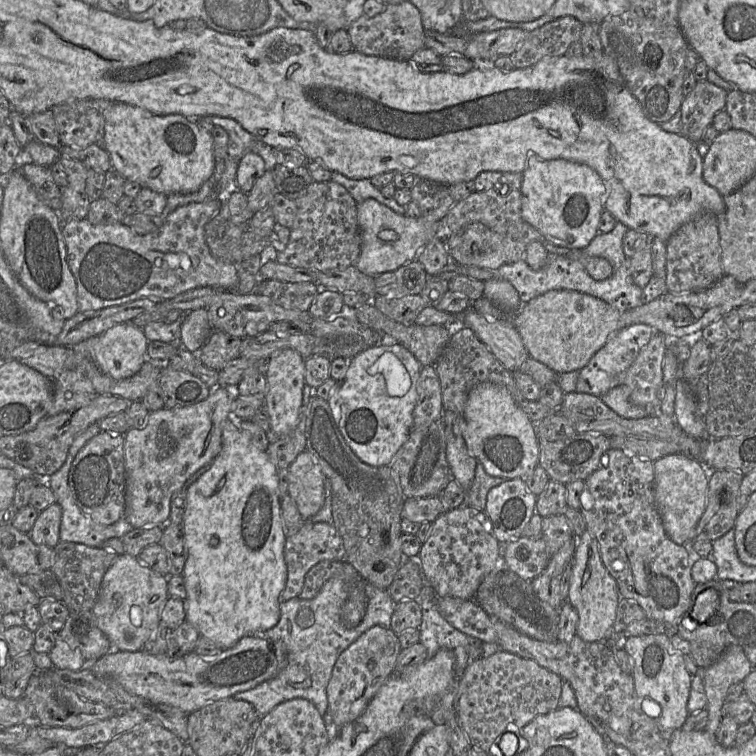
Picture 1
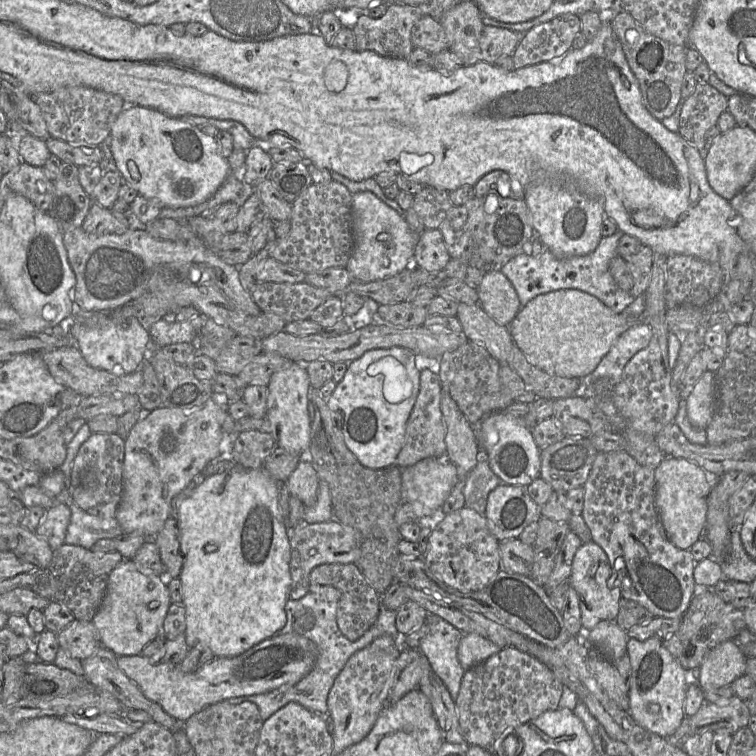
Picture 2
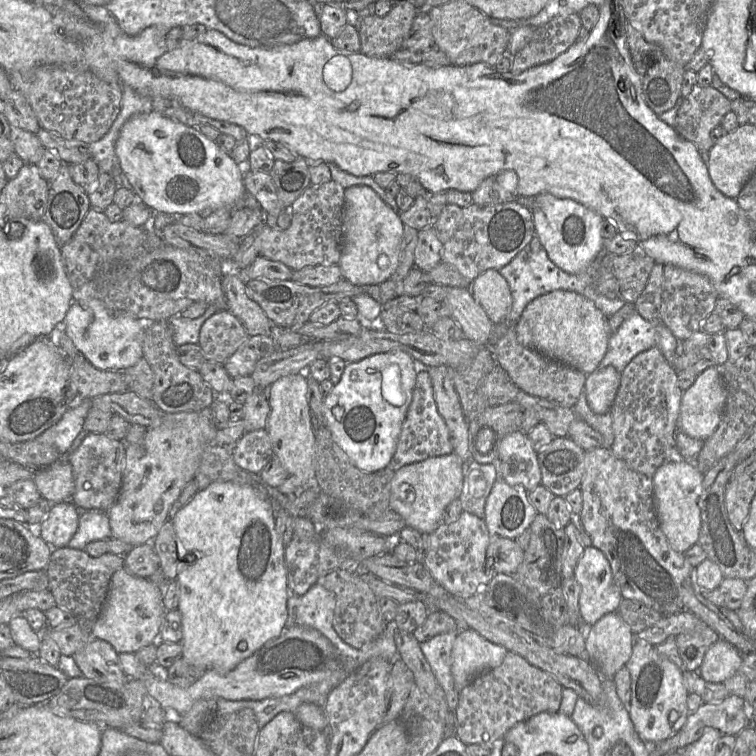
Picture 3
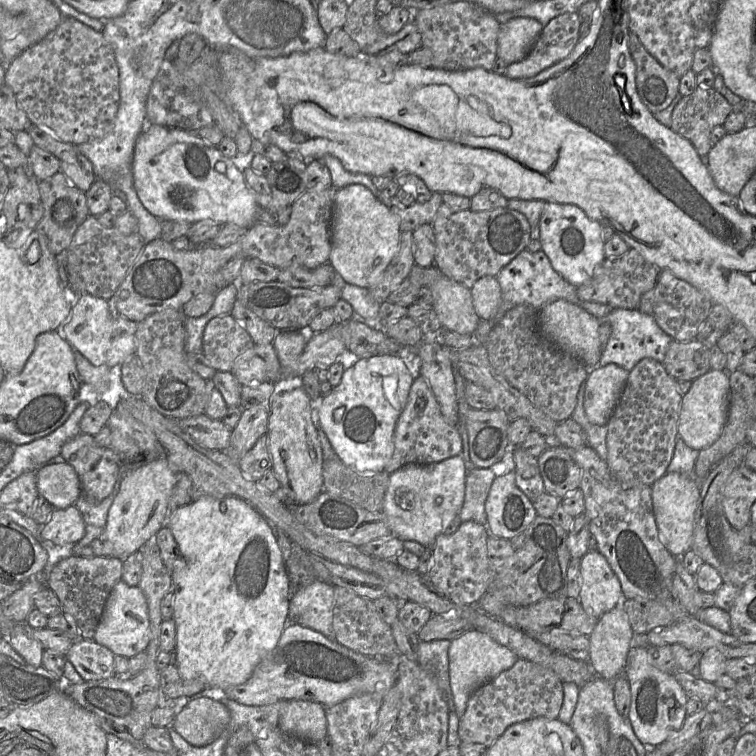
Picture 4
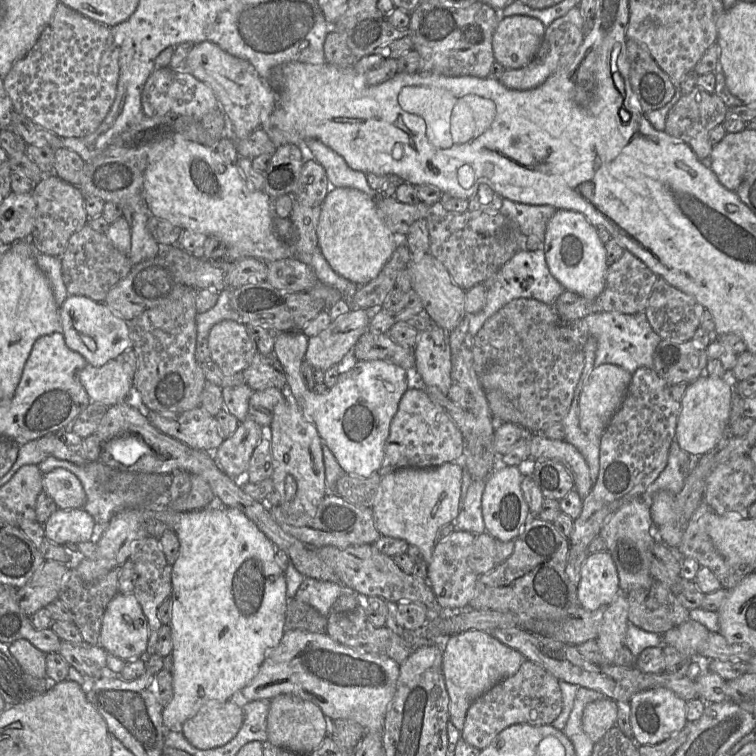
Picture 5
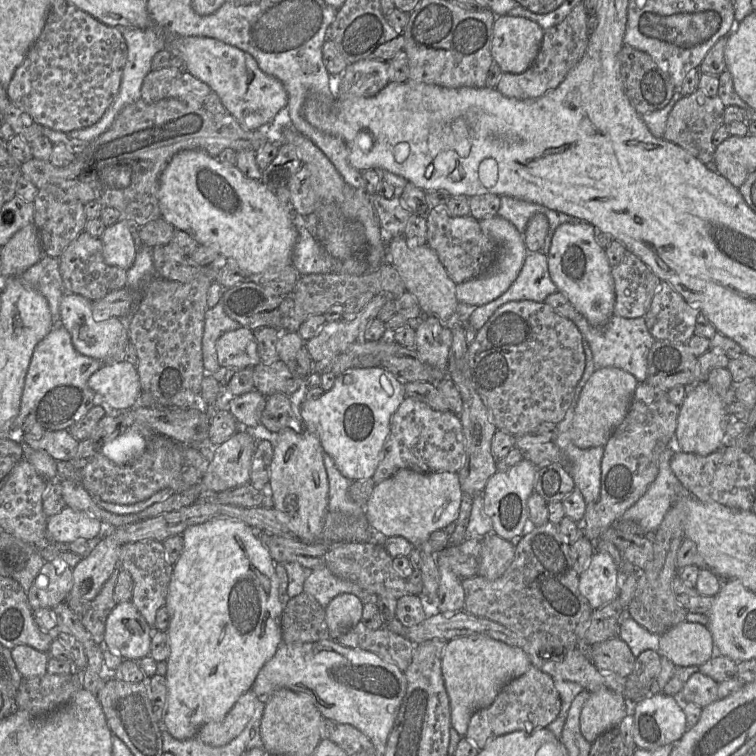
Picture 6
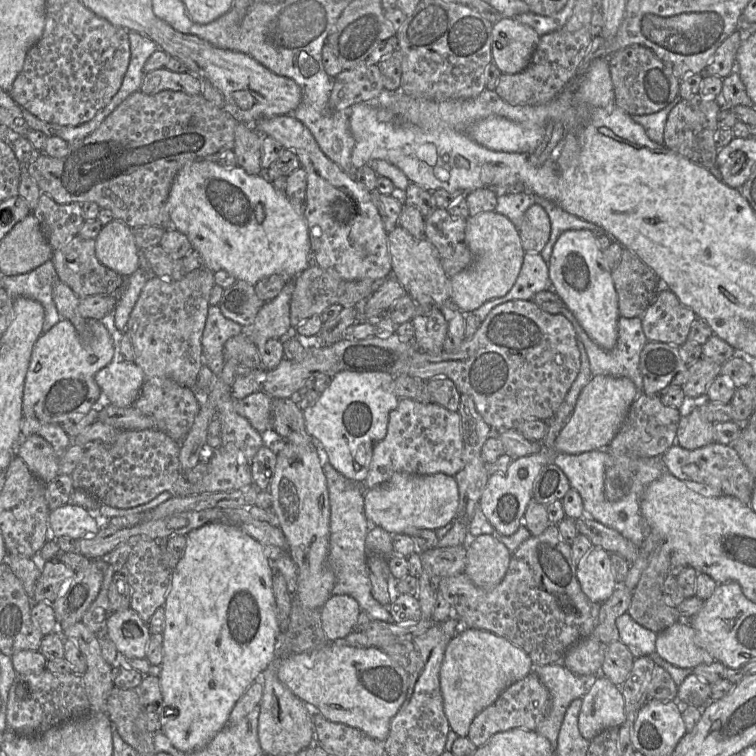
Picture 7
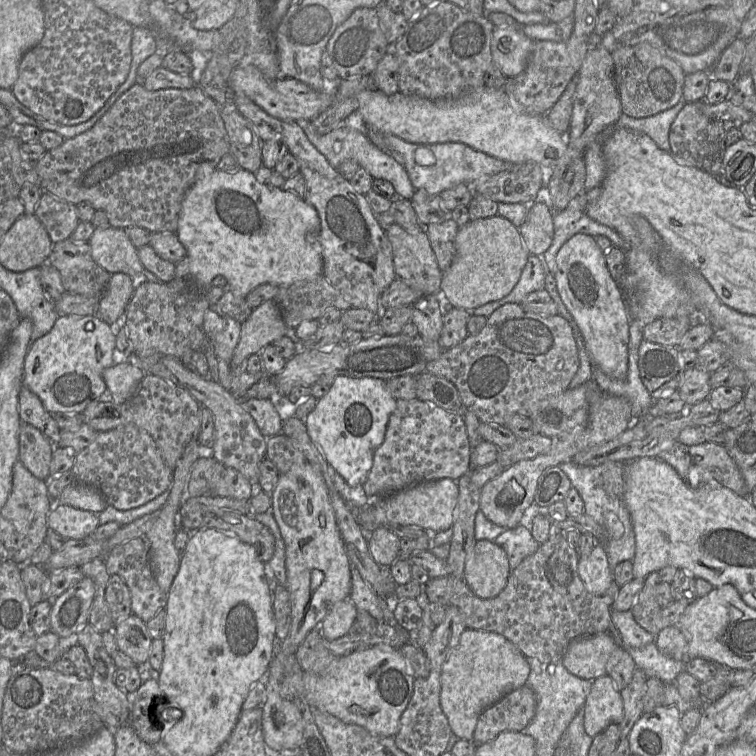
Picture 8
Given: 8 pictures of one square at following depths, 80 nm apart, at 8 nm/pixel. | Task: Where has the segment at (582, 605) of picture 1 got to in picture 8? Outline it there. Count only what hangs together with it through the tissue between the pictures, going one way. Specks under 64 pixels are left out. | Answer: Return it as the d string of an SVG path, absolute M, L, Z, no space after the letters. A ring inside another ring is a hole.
M596 544L587 556L579 558L578 574L586 590L602 596L614 582L613 572L602 544Z

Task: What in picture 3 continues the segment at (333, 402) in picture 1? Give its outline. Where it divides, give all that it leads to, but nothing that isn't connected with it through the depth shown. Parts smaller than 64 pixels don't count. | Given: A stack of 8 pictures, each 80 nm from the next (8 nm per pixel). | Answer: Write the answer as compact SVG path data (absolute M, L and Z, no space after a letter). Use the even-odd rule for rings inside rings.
M377 353L346 364L340 381L324 397L325 424L334 441L360 470L376 472L389 465L412 401L416 376L414 359L408 353Z

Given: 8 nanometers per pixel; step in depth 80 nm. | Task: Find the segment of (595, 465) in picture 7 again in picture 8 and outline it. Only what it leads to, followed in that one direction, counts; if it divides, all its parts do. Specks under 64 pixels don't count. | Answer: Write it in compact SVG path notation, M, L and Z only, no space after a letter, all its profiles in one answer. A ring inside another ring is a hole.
M567 461L567 462L562 462L561 464L558 465L558 467L560 467L560 469L569 478L569 480L571 482L571 486L573 488L575 488L577 490L577 492L579 493L579 495L581 496L583 503L584 503L584 513L586 515L592 517L598 524L600 524L605 529L605 531L607 533L606 542L605 543L596 543L596 544L603 545L603 547L606 551L607 557L608 557L609 567L612 572L613 572L614 568L616 567L616 565L619 564L620 562L623 562L623 561L631 561L632 562L632 559L635 554L635 534L634 534L634 530L633 530L632 520L631 520L629 511L627 510L625 503L623 501L623 491L624 491L623 469L624 469L624 466L626 463L627 463L626 461L610 461L610 462L606 462L601 465L598 465L598 466L581 466L581 465L575 464L572 461Z

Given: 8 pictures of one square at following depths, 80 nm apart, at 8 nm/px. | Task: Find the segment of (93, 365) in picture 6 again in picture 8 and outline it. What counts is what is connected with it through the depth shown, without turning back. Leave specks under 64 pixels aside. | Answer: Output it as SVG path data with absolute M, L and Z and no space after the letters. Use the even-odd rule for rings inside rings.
M59 315L52 329L44 336L37 339L33 344L30 345L24 361L24 372L23 372L23 385L35 393L45 409L51 414L55 413L82 413L88 405L93 402L97 402L101 397L109 397L109 391L102 377L102 372L112 366L114 362L114 349L116 348L116 335L115 328L104 322L97 315Z

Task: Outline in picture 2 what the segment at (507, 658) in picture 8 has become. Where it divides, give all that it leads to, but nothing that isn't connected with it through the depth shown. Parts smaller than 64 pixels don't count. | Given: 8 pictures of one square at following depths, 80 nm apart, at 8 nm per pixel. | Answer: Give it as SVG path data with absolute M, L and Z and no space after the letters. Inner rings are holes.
M476 633L463 634L457 650L460 665L466 671L501 650L493 642Z

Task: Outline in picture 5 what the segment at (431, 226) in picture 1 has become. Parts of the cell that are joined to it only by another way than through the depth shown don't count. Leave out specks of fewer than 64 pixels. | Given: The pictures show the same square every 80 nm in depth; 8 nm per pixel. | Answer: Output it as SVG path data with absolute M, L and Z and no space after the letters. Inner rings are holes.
M340 187L328 190L320 208L316 231L318 247L332 269L358 286L375 279L398 246L398 240L405 235L394 235L380 218L375 201L354 188Z

